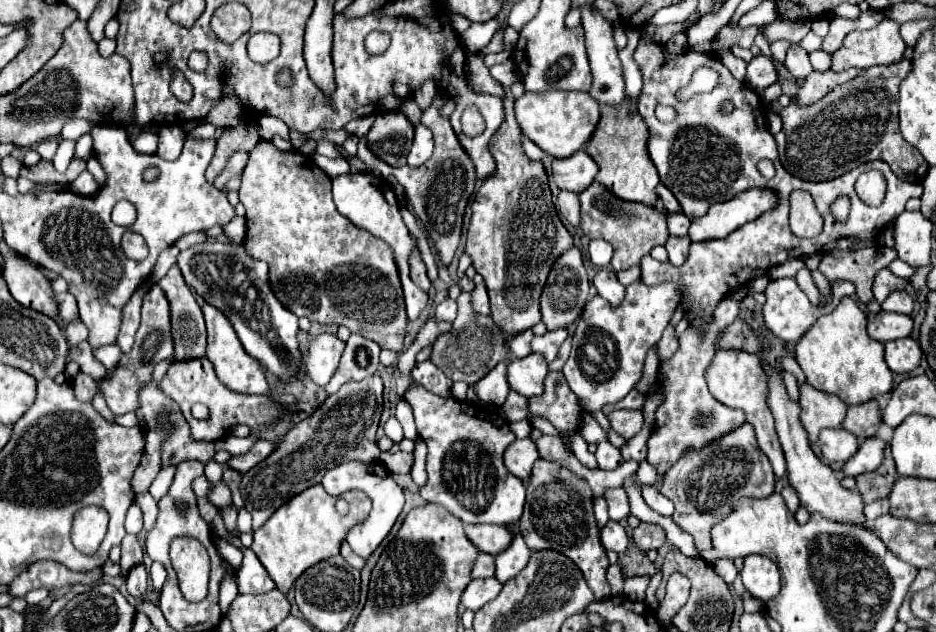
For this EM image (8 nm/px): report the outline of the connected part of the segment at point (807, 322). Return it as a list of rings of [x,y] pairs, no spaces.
[[[782,278],[782,280],[772,280],[766,288],[766,304],[764,304],[764,322],[766,326],[782,340],[800,340],[810,328],[812,324],[824,316],[824,314],[830,314],[844,296],[850,296],[854,294],[854,284],[850,282],[836,282],[834,284],[834,300],[832,304],[826,304],[826,306],[812,306],[808,296],[798,288],[796,280],[794,278]]]

